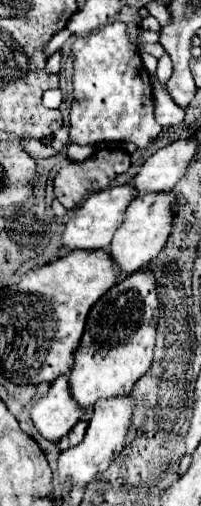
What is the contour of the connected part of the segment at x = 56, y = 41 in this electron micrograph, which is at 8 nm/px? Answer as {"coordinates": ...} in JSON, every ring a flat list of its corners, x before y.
{"coordinates":[[63,29,63,31,59,31,57,35,53,35,51,37,51,41,45,45,45,49,43,49,43,53,47,56,47,58,53,55,53,51,57,49,57,47,61,47,67,39,71,37,71,33,69,33,69,29]]}

